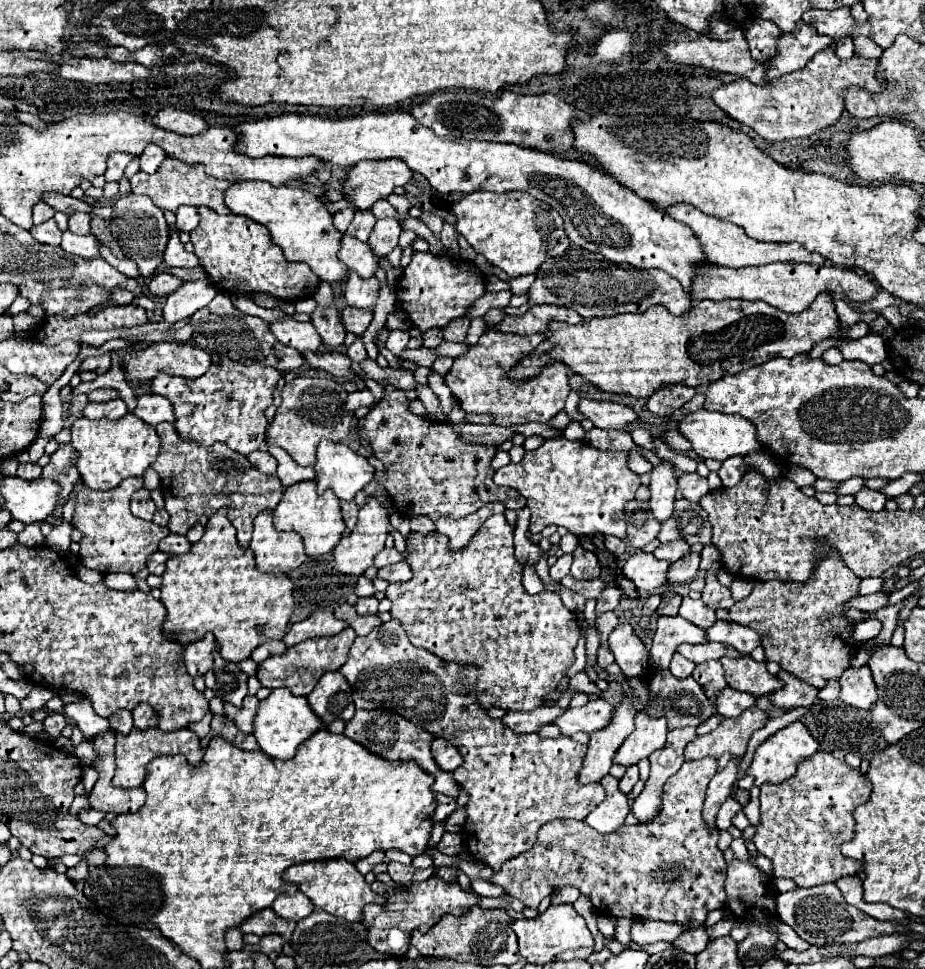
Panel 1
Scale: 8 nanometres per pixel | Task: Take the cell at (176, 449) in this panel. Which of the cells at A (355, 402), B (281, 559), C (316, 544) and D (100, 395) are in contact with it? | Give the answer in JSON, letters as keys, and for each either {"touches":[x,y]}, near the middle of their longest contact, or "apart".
{"A":"apart","B":{"touches":[253,524]},"C":{"touches":[279,500]},"D":"apart"}

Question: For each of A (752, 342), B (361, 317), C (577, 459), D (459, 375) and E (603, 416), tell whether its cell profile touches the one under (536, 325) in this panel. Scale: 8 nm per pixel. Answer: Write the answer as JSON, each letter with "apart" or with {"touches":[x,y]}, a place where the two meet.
{"A":{"touches":[557,321]},"B":"apart","C":"apart","D":{"touches":[518,334]},"E":"apart"}

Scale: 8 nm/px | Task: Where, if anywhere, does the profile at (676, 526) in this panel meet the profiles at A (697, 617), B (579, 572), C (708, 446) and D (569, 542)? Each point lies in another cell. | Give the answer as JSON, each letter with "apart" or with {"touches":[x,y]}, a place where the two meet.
{"A":"apart","B":"apart","C":"apart","D":"apart"}

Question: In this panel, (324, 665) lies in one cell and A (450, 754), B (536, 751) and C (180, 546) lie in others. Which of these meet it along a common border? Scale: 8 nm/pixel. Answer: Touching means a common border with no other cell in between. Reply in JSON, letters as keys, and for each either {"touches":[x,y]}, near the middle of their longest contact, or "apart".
{"A":"apart","B":{"touches":[348,653]},"C":"apart"}

